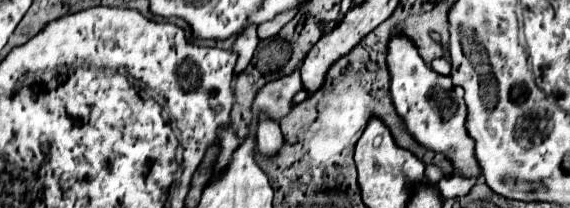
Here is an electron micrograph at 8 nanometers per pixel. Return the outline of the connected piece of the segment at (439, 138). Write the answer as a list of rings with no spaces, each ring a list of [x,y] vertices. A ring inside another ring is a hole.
[[[395,32],[387,44],[387,70],[391,78],[391,100],[397,114],[403,118],[409,134],[425,148],[443,154],[453,170],[465,178],[479,178],[481,166],[475,158],[475,140],[467,134],[467,106],[463,98],[463,88],[453,86],[451,76],[435,72],[419,56],[415,42],[403,34]]]

